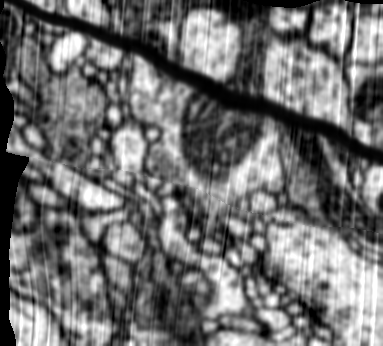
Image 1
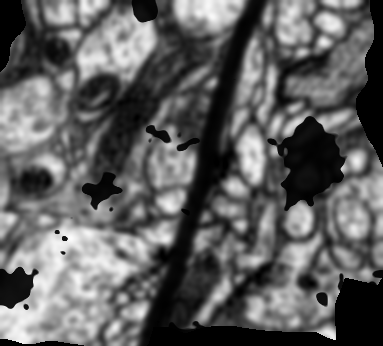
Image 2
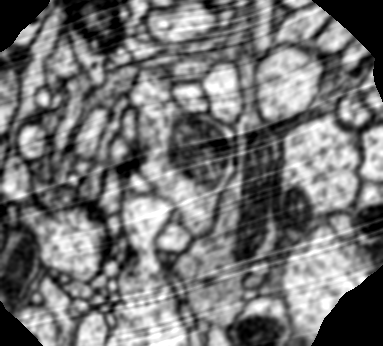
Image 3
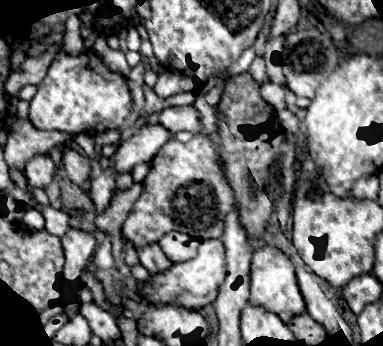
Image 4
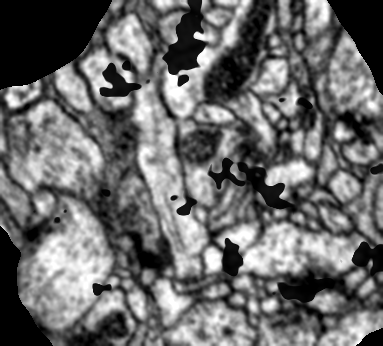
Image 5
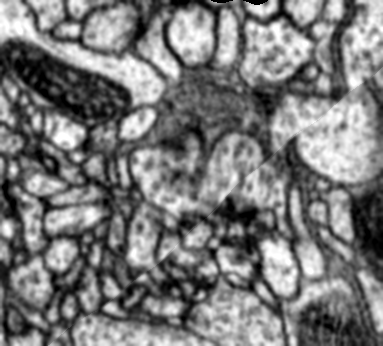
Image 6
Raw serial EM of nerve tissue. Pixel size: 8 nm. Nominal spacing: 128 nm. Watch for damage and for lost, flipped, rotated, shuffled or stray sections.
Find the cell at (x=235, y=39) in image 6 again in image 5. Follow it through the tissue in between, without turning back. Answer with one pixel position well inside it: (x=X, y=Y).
(x=65, y=76)

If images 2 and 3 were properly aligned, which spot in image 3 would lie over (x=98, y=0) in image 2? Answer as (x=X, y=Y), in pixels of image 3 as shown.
(x=368, y=147)

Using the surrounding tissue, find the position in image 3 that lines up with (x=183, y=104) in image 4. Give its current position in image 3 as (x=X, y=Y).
(x=161, y=250)

